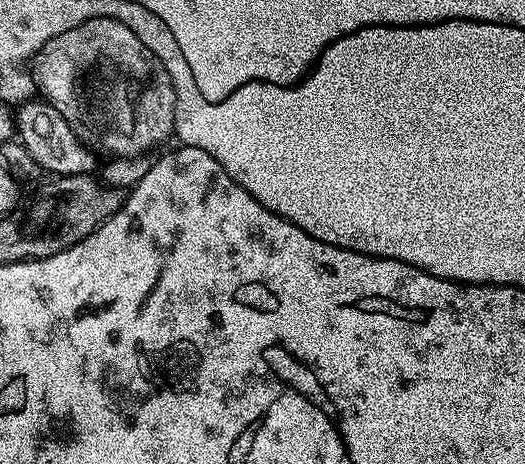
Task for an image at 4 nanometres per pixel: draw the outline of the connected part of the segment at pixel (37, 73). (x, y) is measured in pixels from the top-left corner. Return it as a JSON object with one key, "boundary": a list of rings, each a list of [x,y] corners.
{"boundary":[[[90,20],[52,38],[33,57],[32,75],[37,91],[43,97],[69,99],[70,88],[74,88],[74,76],[78,76],[78,68],[90,68],[90,64],[94,64],[94,60],[102,60],[102,56],[110,56],[110,60],[118,60],[118,64],[149,63],[146,60],[146,47],[140,38],[130,36],[122,24],[110,24],[110,20]]]}

